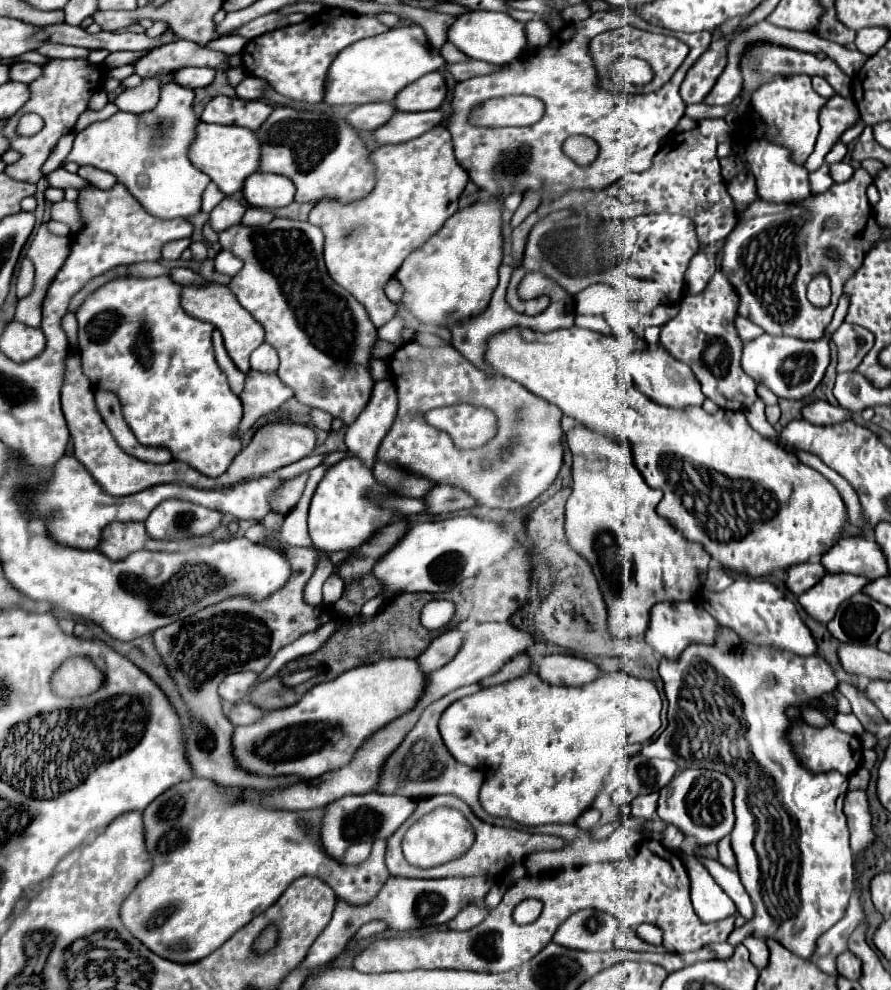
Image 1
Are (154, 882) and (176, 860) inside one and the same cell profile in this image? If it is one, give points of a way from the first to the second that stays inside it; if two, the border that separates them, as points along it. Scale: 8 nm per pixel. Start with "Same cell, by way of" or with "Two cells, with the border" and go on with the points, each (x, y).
Same cell, by way of (167, 869)

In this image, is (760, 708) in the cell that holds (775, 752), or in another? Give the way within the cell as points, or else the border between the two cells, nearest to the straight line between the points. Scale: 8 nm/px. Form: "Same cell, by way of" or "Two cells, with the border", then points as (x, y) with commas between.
Same cell, by way of (767, 732)

